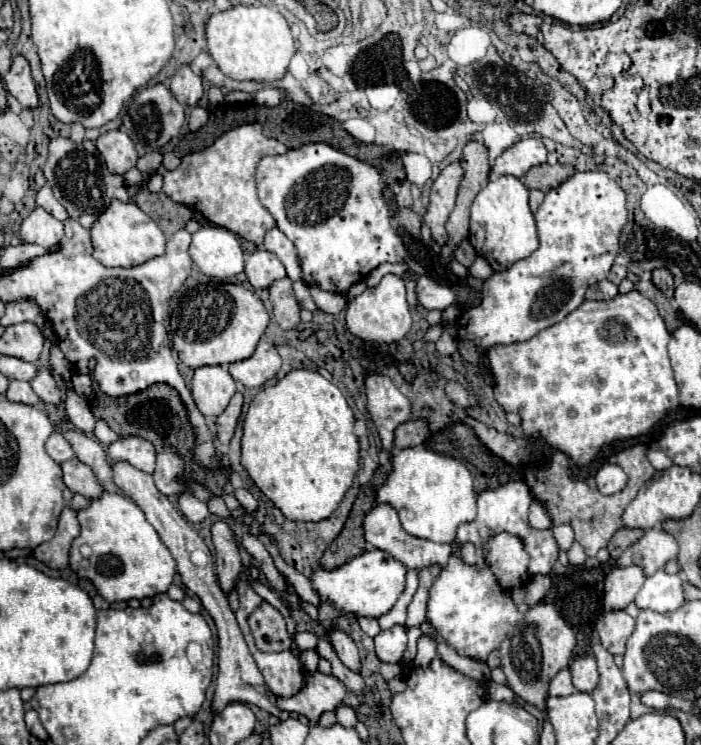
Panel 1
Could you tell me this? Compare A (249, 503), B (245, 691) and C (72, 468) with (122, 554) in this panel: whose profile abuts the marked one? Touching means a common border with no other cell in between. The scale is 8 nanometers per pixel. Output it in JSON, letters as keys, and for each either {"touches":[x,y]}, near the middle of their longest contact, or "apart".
{"A":"apart","B":{"touches":[153,527]},"C":{"touches":[98,497]}}

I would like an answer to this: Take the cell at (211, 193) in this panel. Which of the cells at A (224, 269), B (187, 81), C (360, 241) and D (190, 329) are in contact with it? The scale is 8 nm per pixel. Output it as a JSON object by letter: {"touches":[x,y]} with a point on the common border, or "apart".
{"A":{"touches":[225,229]},"B":"apart","C":{"touches":[259,198]},"D":"apart"}

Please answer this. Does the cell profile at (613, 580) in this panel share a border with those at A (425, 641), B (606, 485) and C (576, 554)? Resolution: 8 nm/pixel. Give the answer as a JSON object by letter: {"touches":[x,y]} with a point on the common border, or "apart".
{"A":"apart","B":"apart","C":"apart"}

